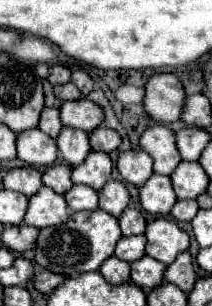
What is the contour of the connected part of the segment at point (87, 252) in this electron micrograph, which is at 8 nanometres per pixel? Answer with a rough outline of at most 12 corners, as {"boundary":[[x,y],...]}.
{"boundary":[[103,210],[39,232],[33,262],[65,278],[99,270],[119,238]]}

